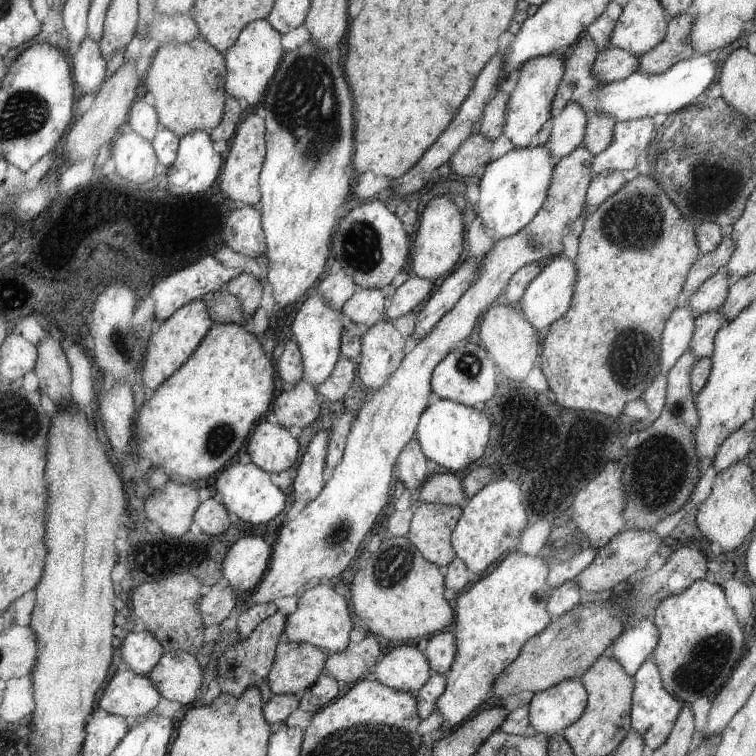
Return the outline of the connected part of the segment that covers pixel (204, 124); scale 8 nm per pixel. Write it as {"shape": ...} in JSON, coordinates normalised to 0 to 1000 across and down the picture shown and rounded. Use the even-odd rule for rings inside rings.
{"shape":[[[270,50],[210,62],[194,97],[192,116],[208,143],[213,169],[245,181],[263,172],[283,172],[299,152],[296,74]]]}

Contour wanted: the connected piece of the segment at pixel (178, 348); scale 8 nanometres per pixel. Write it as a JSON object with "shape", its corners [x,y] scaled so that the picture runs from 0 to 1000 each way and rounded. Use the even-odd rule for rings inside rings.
{"shape":[[[262,396],[245,402],[224,422],[212,427],[212,431],[205,431],[209,437],[202,439],[193,455],[194,462],[187,484],[188,505],[196,524],[201,524],[208,513],[214,511],[254,471],[254,467],[258,467],[283,429],[274,401]]]}

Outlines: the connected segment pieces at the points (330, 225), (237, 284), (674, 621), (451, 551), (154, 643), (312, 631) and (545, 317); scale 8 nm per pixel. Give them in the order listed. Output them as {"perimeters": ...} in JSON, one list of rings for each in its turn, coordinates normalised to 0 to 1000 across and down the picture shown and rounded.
{"perimeters":[[[[413,52],[405,53],[394,63],[381,67],[373,82],[369,85],[369,91],[360,102],[358,111],[354,112],[352,132],[344,135],[344,140],[336,140],[336,148],[344,148],[352,159],[353,175],[353,204],[352,213],[348,217],[347,229],[343,233],[343,246],[347,249],[347,265],[343,267],[343,276],[347,279],[348,307],[353,313],[353,335],[357,347],[356,360],[352,365],[354,373],[360,376],[365,410],[369,409],[369,402],[384,402],[386,397],[392,397],[399,386],[405,386],[410,378],[415,380],[415,373],[421,370],[423,360],[431,352],[431,344],[437,341],[437,333],[440,333],[439,310],[447,299],[447,275],[463,265],[463,214],[466,214],[466,204],[468,204],[468,135],[463,127],[463,114],[458,114],[458,101],[455,101],[455,90],[452,90],[452,79],[450,79],[450,66],[430,65],[421,61]]],[[[320,360],[313,366],[306,368],[295,384],[312,390],[320,401],[324,417],[335,418],[344,406],[348,378],[333,361]]],[[[933,765],[917,770],[902,786],[882,788],[866,807],[872,851],[862,874],[876,889],[877,907],[910,934],[929,921],[947,919],[976,881],[984,862],[983,828],[959,780]]],[[[577,665],[549,667],[538,710],[566,743],[595,746],[606,735],[597,706],[612,683],[612,671]]],[[[167,836],[160,852],[161,882],[184,893],[196,893],[212,876],[218,860],[201,836]]],[[[417,771],[406,778],[393,794],[393,806],[380,815],[376,841],[393,851],[410,851],[434,860],[435,865],[458,860],[466,836],[466,815],[460,796],[437,778],[437,772]]],[[[739,337],[730,347],[728,345],[728,349],[722,351],[720,357],[698,377],[690,393],[689,414],[709,437],[728,437],[733,426],[751,413],[755,407],[763,365],[762,348],[747,337]]]]}

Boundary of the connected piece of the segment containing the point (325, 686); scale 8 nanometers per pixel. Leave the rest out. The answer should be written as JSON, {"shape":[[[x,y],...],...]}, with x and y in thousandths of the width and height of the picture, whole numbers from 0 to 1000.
{"shape":[[[429,890],[405,915],[398,917],[397,937],[407,944],[419,944],[447,921],[447,901]]]}

